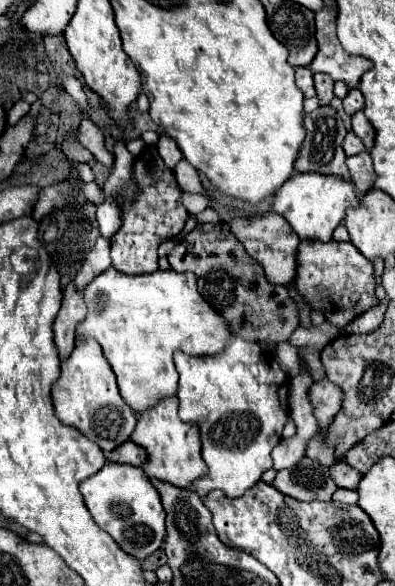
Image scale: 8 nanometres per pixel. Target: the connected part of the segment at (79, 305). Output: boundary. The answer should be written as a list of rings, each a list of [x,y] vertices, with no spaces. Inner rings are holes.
[[[70,283],[64,289],[62,309],[54,321],[54,343],[58,347],[58,355],[62,361],[70,357],[76,345],[76,327],[84,321],[84,317],[86,317],[86,305],[82,293],[78,293]]]

